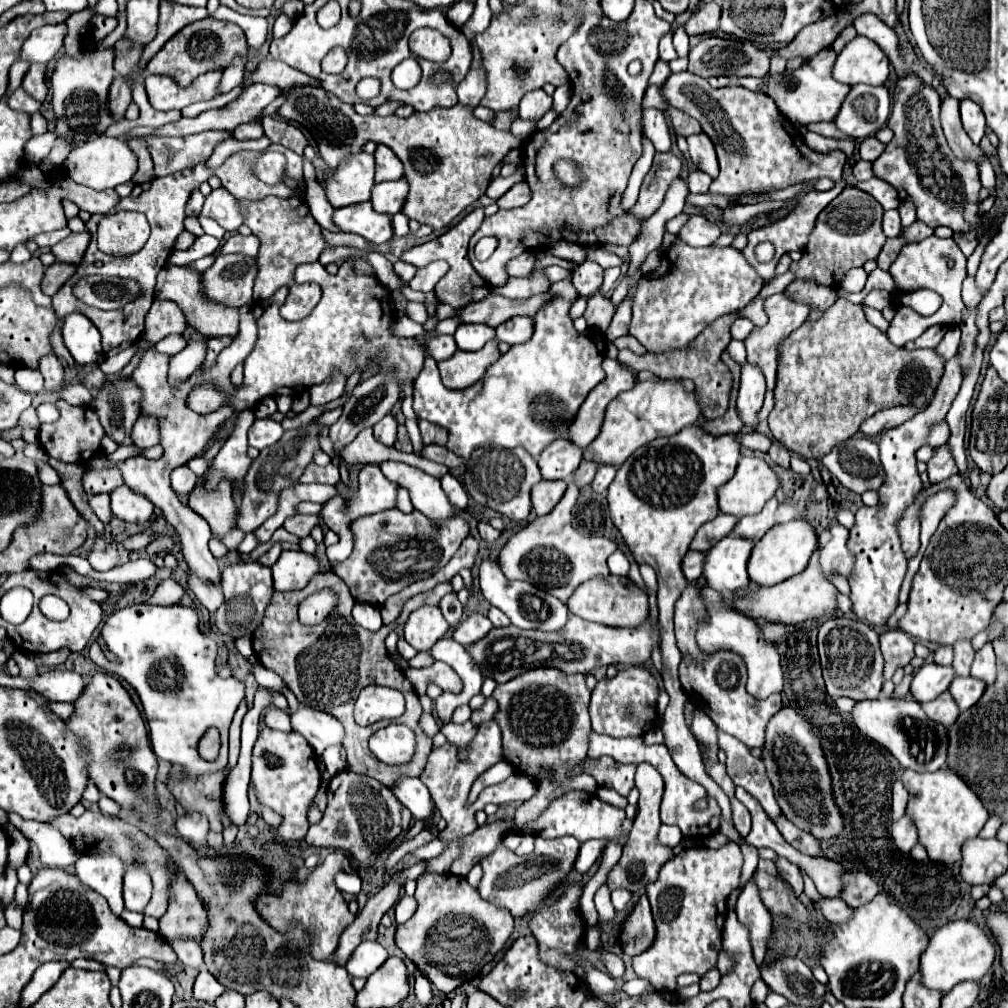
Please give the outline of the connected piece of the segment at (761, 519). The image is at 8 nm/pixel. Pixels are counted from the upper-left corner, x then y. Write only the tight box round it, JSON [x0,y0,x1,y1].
[733,498,779,542]

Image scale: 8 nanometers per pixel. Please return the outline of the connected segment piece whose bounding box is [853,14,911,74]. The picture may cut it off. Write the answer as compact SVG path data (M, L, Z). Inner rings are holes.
M874 14L863 15L861 18L855 20L853 26L855 26L857 34L861 34L861 36L873 40L873 42L877 42L883 48L883 52L889 56L891 64L895 66L895 72L897 74L911 72L911 66L899 54L899 46L897 46L895 32L887 24L883 24L877 16Z

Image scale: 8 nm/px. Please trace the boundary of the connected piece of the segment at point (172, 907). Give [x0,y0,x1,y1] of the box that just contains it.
[159,860,207,942]

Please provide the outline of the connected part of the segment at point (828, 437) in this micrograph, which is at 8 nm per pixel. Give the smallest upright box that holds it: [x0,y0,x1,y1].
[769,298,943,460]

